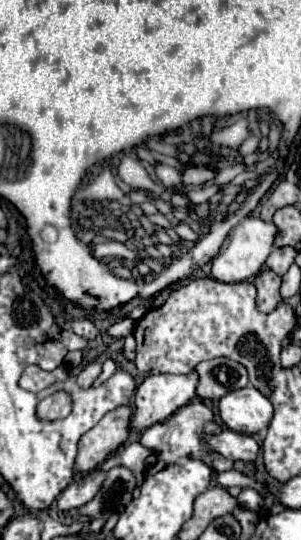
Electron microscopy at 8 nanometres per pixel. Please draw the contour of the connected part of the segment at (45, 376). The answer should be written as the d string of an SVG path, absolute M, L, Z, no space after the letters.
M29 365L29 369L25 369L25 373L21 375L19 385L25 391L37 393L37 391L43 391L43 389L47 389L49 385L53 385L57 381L63 381L65 377L67 377L67 369L65 367L57 367L55 371L43 371L37 365Z

